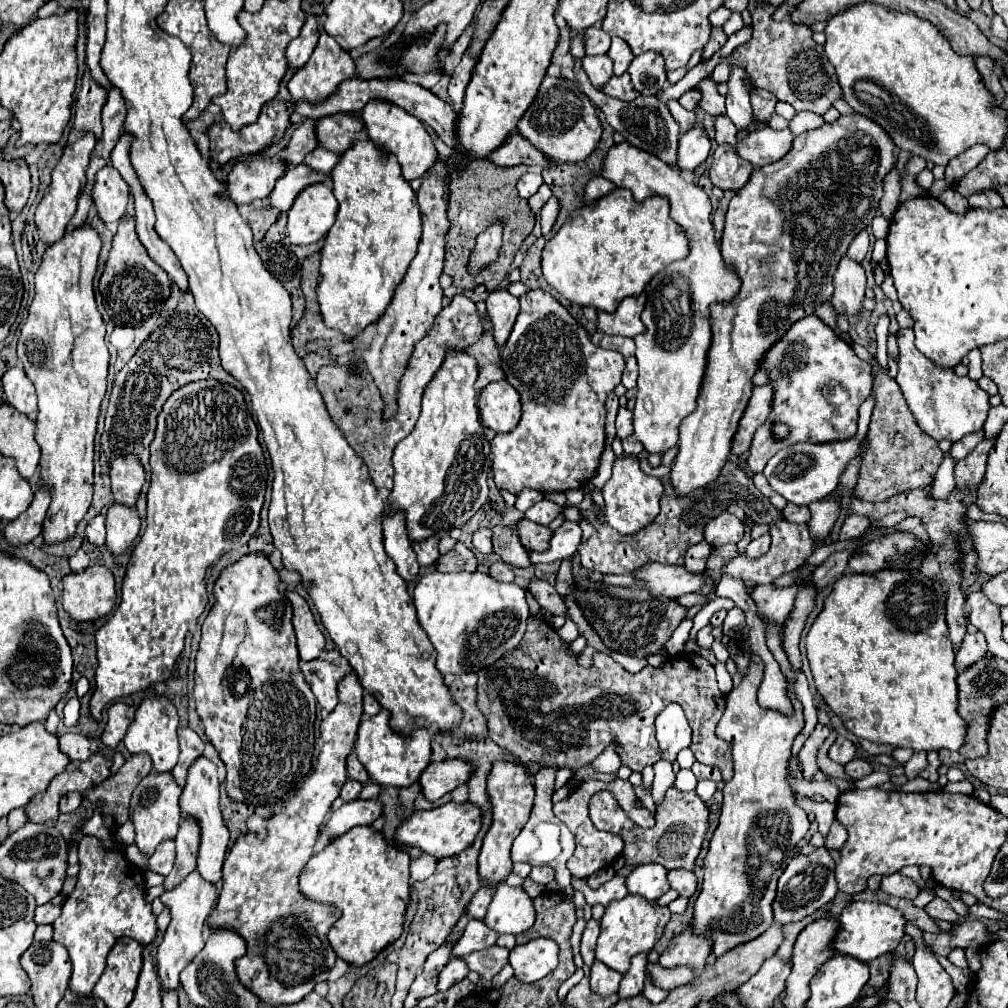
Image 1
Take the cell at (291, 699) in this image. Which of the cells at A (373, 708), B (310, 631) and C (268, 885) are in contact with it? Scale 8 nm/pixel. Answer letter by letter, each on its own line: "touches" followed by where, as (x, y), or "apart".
A: apart
B: touches (292, 626)
C: touches (307, 774)

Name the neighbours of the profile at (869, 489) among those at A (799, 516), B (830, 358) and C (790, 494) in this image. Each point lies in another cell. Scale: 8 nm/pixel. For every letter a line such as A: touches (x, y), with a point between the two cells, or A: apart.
A: apart
B: touches (872, 383)
C: touches (871, 413)

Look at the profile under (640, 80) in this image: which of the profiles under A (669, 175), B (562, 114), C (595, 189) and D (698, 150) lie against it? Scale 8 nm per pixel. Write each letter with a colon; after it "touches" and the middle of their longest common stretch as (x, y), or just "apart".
A: apart
B: apart
C: apart
D: apart

